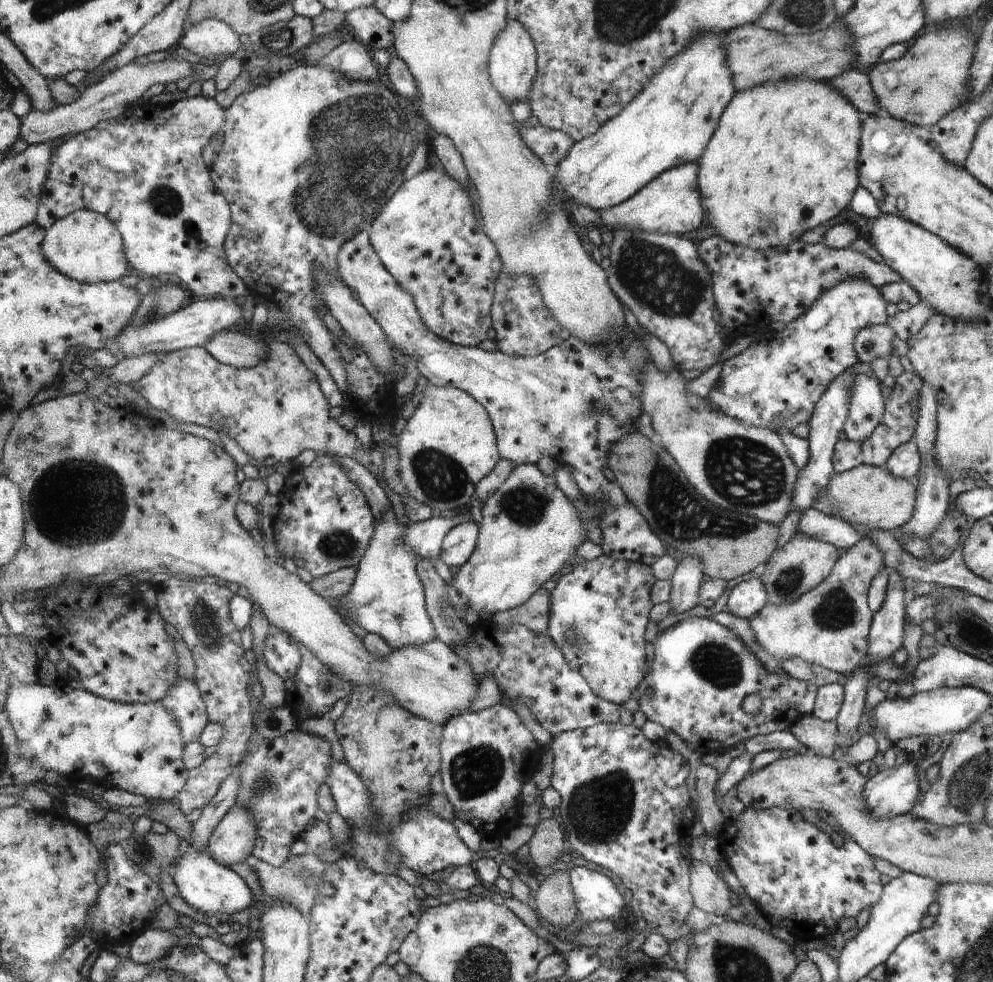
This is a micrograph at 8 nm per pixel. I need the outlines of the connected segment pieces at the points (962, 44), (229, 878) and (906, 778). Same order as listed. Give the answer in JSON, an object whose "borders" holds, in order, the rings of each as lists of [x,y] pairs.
{"borders":[[[[927,27],[916,38],[900,59],[879,62],[866,74],[879,106],[890,117],[929,129],[969,96],[970,68],[977,46],[973,34],[964,27]]],[[[191,849],[180,860],[173,875],[183,898],[192,907],[209,915],[218,912],[233,915],[252,904],[253,890],[244,878],[232,867],[219,864],[208,852]]],[[[907,761],[886,769],[880,768],[876,776],[866,779],[863,795],[870,813],[884,819],[913,811],[921,795],[918,763]]]]}

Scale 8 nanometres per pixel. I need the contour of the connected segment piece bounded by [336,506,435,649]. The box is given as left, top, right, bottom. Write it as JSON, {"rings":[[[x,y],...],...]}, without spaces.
{"rings":[[[392,506],[376,519],[376,531],[370,540],[368,550],[357,567],[357,577],[348,594],[337,600],[337,607],[345,607],[351,622],[362,633],[373,633],[388,642],[393,649],[407,645],[420,645],[435,638],[432,622],[425,608],[424,588],[417,574],[419,555],[405,543],[406,526],[398,524]]]}

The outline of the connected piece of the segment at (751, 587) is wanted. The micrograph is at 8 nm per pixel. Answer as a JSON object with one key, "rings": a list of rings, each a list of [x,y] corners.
{"rings":[[[748,578],[736,584],[730,592],[725,610],[736,616],[750,619],[767,603],[767,593],[760,578]]]}

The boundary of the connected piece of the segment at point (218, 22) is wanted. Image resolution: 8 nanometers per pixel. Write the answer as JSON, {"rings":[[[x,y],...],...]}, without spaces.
{"rings":[[[205,19],[200,23],[191,23],[180,45],[201,57],[217,55],[223,59],[241,55],[243,51],[242,36],[234,33],[234,28],[221,19]]]}

